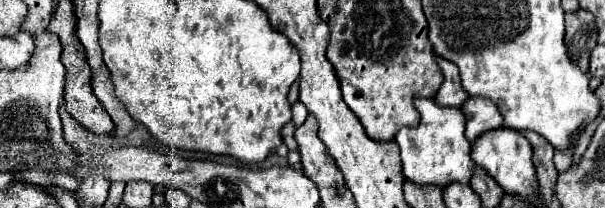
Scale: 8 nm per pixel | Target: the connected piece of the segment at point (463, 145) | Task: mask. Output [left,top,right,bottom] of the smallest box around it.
[395,99,475,187]

